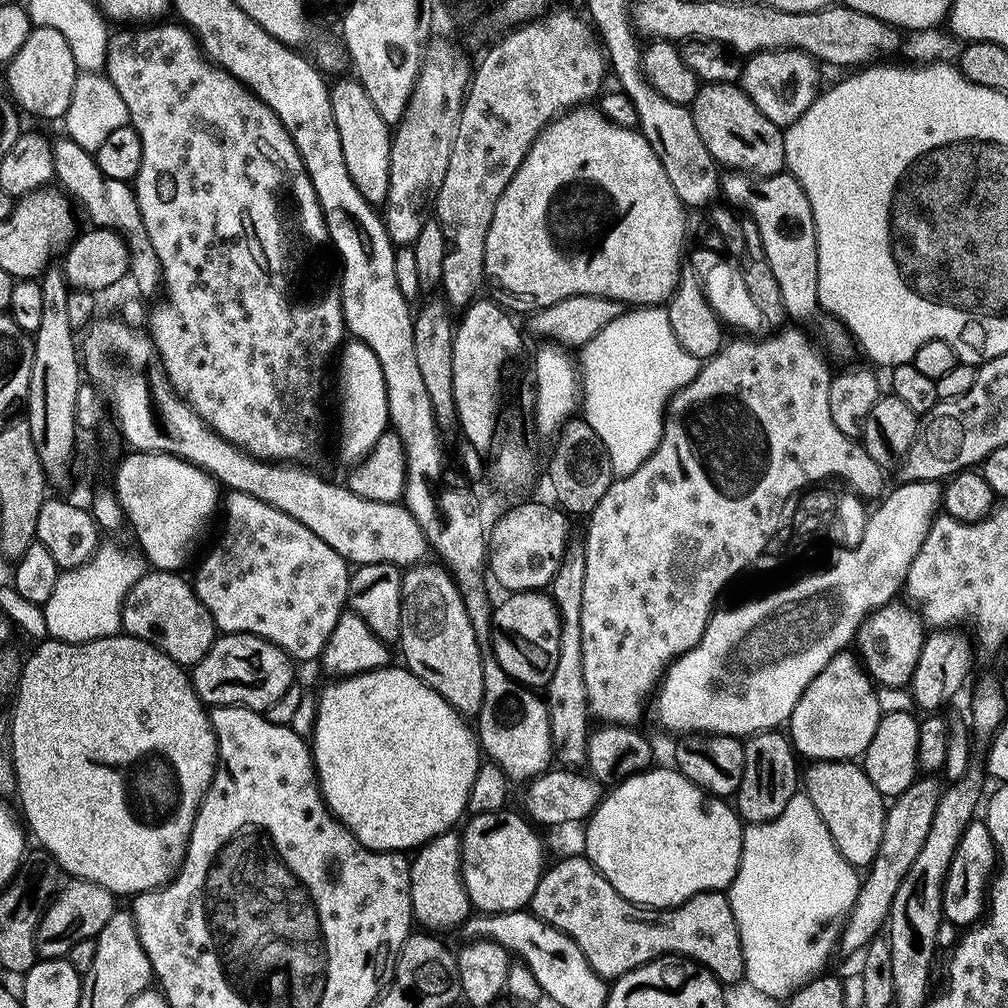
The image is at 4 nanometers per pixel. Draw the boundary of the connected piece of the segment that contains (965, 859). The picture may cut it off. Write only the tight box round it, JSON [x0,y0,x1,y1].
[943,823,997,926]

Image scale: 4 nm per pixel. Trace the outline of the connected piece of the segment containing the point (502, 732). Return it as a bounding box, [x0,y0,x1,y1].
[474,654,554,782]

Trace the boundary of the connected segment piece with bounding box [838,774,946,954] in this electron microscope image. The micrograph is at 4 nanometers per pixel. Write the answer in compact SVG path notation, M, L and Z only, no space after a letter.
M924 774L902 794L898 794L887 805L882 826L882 842L880 850L872 865L867 869L853 906L843 921L840 934L838 933L839 951L863 953L869 943L881 935L882 929L887 925L888 915L891 912L891 902L898 891L907 871L913 865L926 841L935 810L945 791L945 781L936 774Z

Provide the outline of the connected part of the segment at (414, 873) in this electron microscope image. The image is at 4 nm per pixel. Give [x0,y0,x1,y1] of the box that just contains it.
[410,830,474,933]

